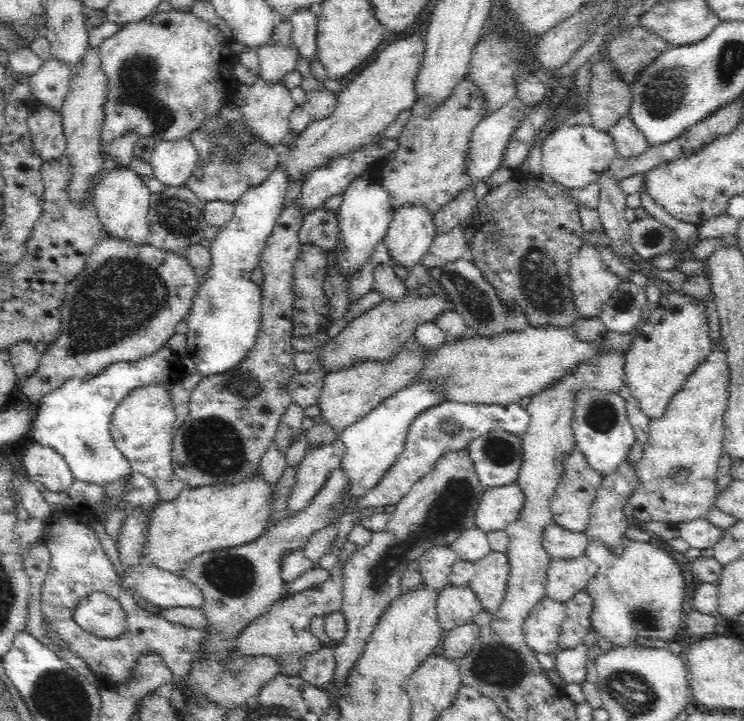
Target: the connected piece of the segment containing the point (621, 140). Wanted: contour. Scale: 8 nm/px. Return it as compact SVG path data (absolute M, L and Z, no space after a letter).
M630 114L620 118L608 133L614 141L616 155L622 158L640 156L649 147L644 133L632 122Z

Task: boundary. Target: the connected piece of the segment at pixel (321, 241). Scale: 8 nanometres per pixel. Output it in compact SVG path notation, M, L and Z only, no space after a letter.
M316 209L302 219L299 241L302 245L316 245L329 251L338 246L341 230L335 211Z

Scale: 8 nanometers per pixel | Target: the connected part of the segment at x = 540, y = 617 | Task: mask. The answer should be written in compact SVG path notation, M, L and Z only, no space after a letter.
M544 597L526 617L523 633L527 645L535 652L552 654L559 649L560 627L564 622L565 605L559 600Z

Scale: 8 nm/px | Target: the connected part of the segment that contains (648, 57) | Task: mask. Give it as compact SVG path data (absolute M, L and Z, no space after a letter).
M638 25L621 32L621 35L616 36L606 46L606 57L612 63L614 71L626 85L632 86L639 72L672 45Z

